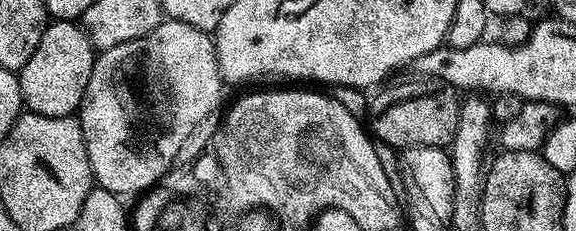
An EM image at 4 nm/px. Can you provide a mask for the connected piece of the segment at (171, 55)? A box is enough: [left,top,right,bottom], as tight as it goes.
[76,20,222,196]

